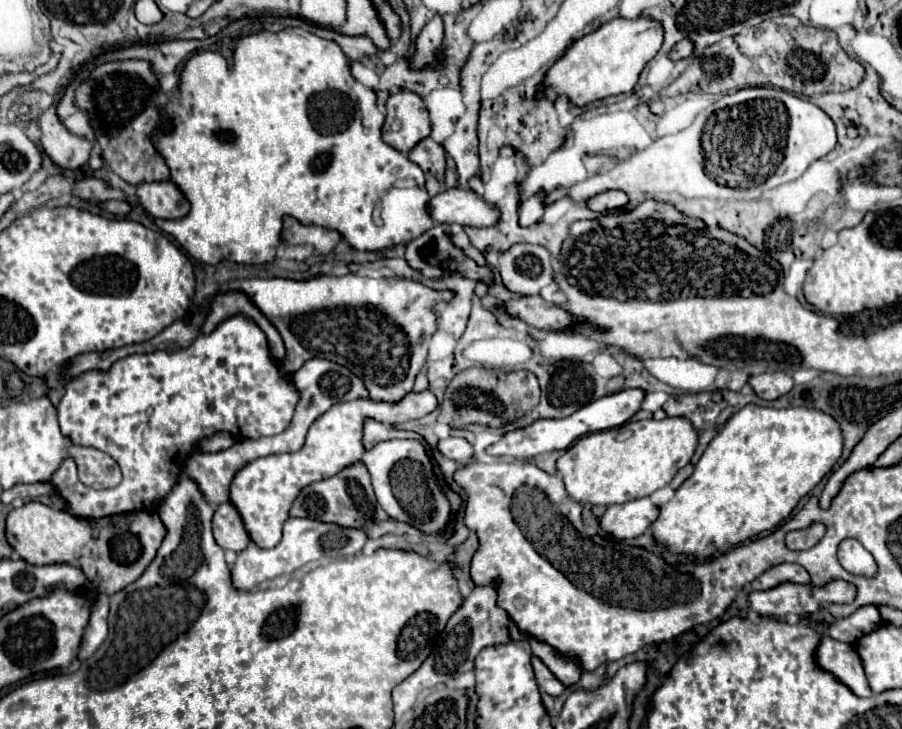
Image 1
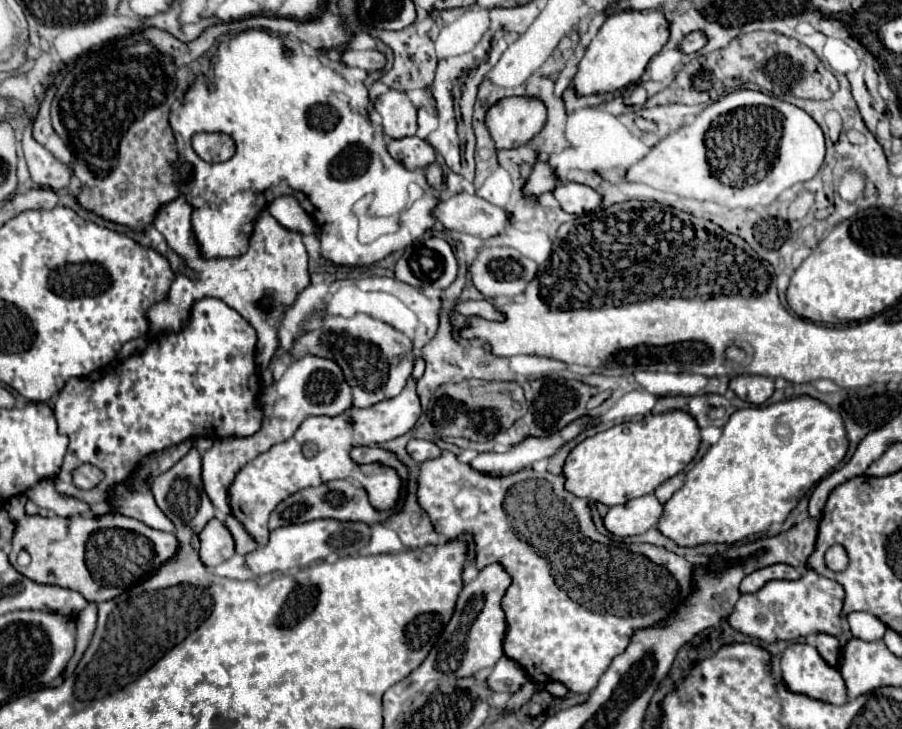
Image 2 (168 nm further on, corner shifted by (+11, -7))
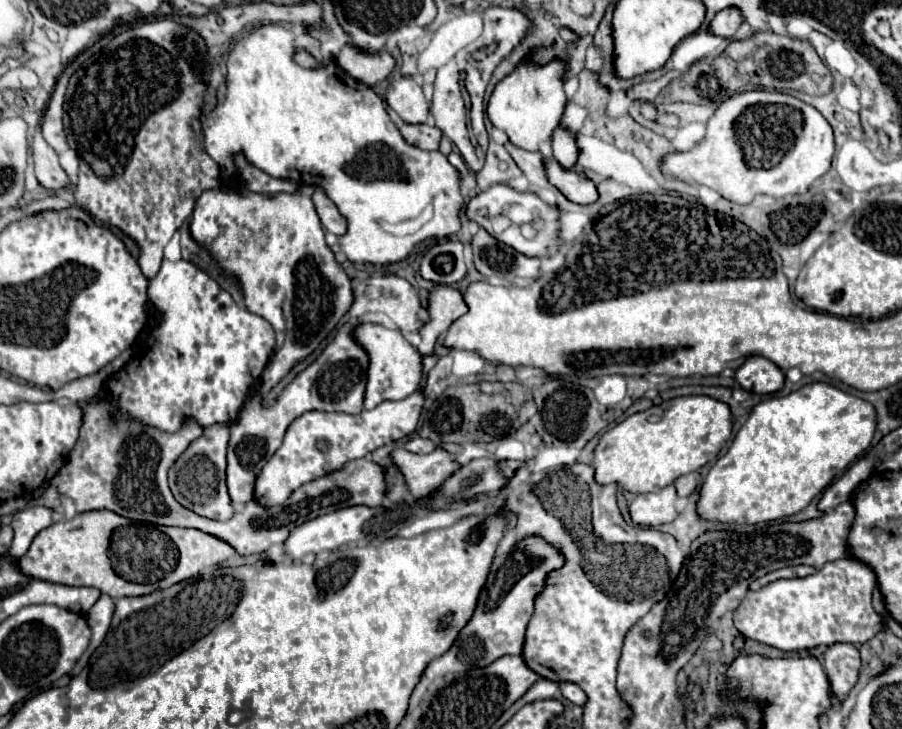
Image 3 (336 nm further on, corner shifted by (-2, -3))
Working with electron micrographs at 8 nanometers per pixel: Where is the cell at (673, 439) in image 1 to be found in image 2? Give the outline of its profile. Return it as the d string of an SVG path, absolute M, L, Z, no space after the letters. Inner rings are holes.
M670 411L622 423L586 437L568 453L564 461L564 487L572 495L592 503L604 503L608 507L622 505L630 499L654 493L654 489L666 479L684 471L684 467L694 459L698 445L700 429L684 411Z

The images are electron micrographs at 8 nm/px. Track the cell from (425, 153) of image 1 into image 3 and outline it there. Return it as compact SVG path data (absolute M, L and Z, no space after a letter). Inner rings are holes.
M401 123L401 135L405 137L407 143L425 149L425 151L435 151L439 149L439 139L441 139L441 131L437 127L429 127L427 123L421 125L409 125L409 123Z

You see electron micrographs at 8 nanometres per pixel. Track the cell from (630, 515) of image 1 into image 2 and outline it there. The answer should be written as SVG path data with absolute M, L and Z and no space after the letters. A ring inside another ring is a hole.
M654 495L630 499L624 505L610 507L604 517L604 527L616 537L632 537L652 529L662 515L662 505Z

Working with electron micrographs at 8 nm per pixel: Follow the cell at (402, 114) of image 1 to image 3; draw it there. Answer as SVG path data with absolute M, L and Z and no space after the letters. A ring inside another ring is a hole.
M411 77L391 79L385 99L405 123L425 123L429 115L429 103L421 87Z

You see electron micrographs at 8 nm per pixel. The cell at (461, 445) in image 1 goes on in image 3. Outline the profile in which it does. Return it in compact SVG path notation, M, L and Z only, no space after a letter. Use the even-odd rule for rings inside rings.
M411 437L403 447L411 453L431 453L435 449L435 443L431 443L429 439L423 439L423 437Z

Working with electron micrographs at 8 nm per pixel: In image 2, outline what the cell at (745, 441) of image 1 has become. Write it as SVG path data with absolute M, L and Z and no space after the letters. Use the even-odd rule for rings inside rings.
M796 397L768 407L738 409L724 425L720 441L686 473L684 487L664 503L664 513L656 527L680 547L696 547L702 543L732 545L754 533L764 533L774 523L784 523L808 489L844 459L846 443L842 417L828 405L810 397Z

